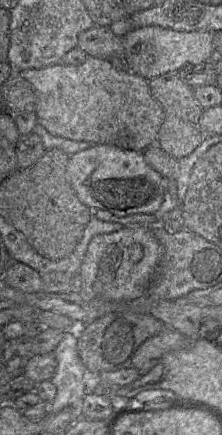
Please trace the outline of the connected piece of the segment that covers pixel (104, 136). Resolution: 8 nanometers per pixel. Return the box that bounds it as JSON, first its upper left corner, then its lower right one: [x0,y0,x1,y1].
[21,56,166,151]

